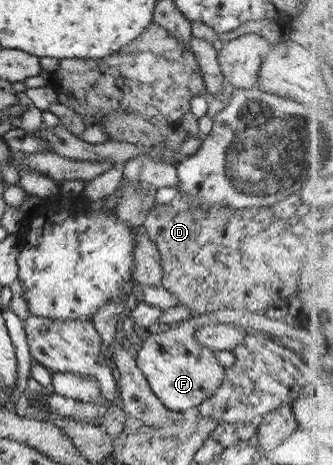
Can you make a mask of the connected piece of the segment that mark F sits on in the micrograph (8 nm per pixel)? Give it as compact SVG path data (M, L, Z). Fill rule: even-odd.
M187 325L168 326L158 329L155 334L139 346L134 363L148 383L155 397L170 410L183 412L189 407L197 407L215 393L222 382L224 369L219 365L216 353L201 346L193 333L195 328Z

